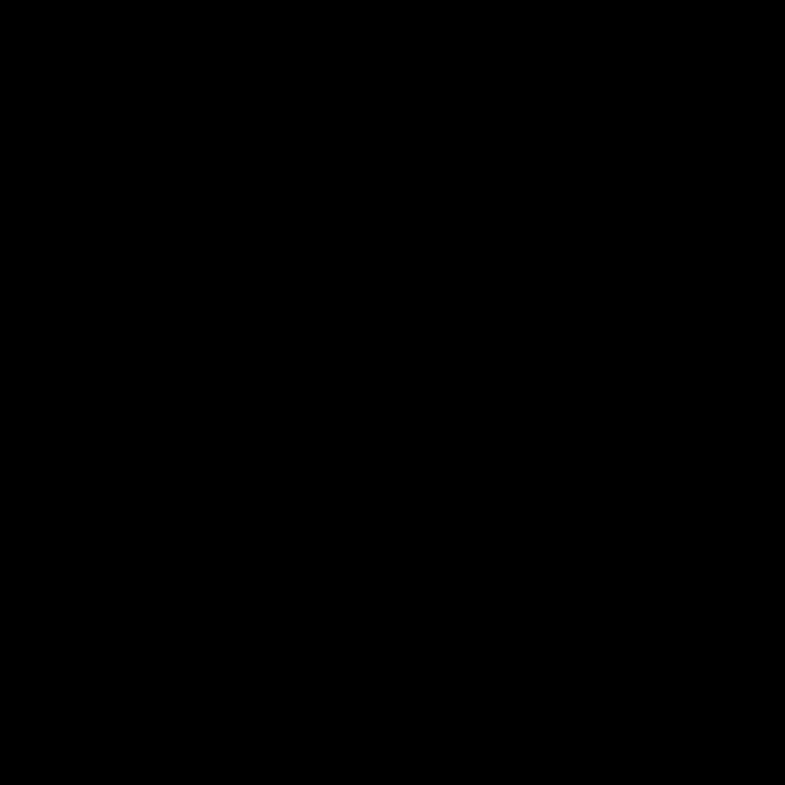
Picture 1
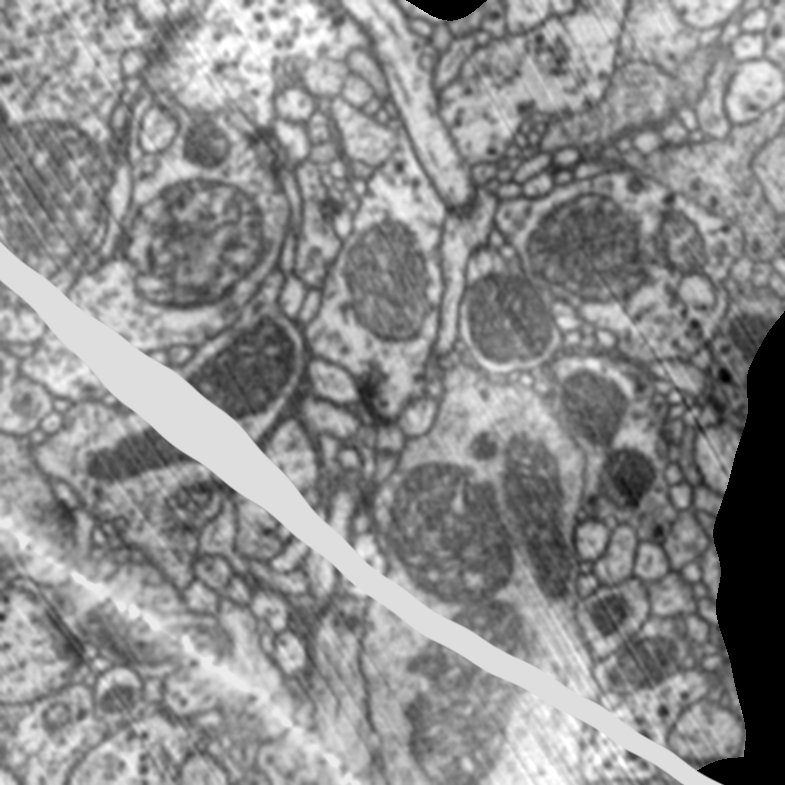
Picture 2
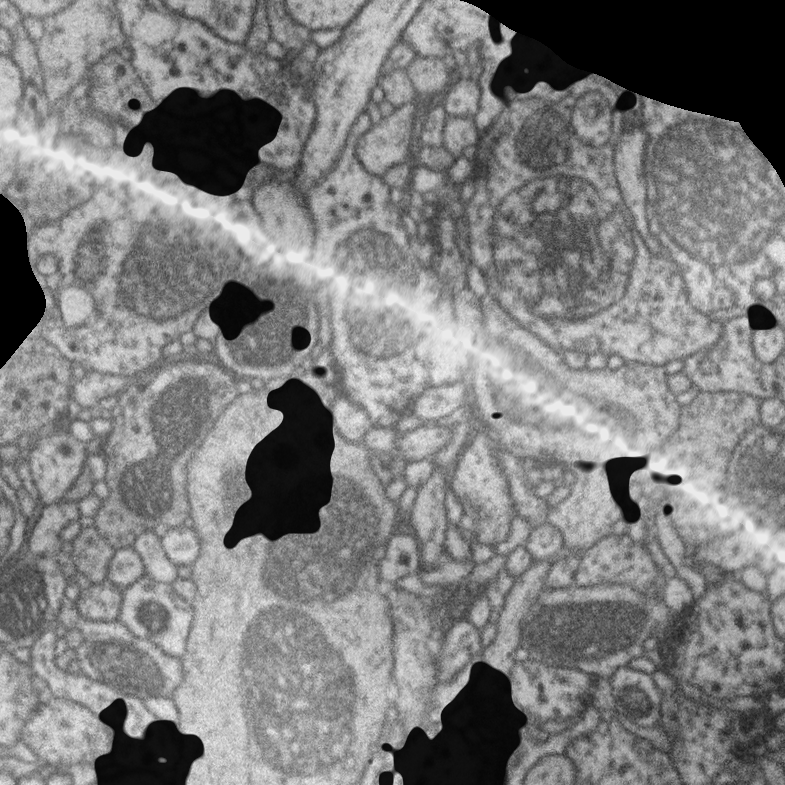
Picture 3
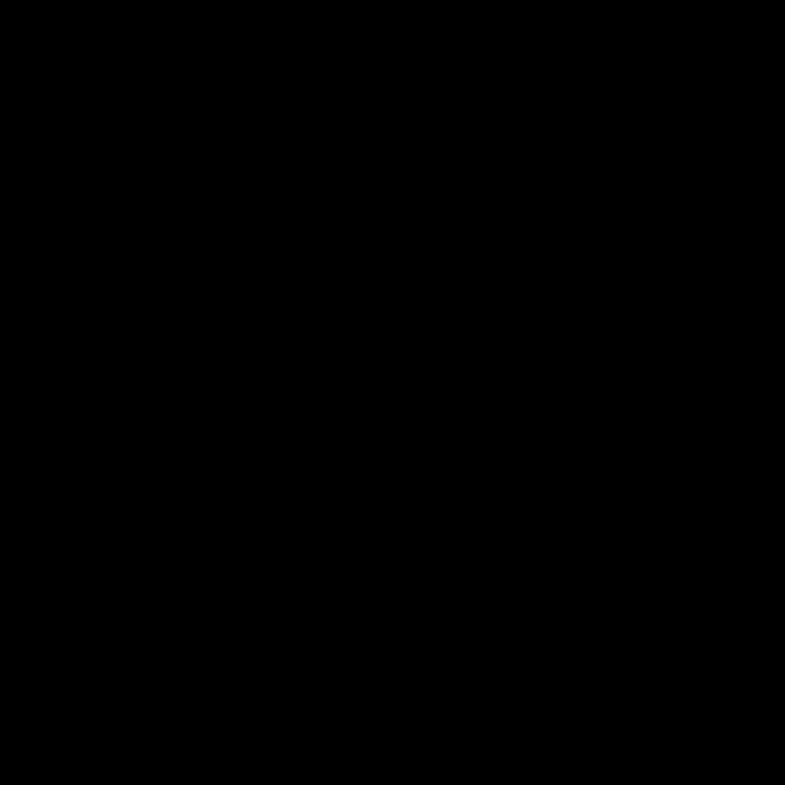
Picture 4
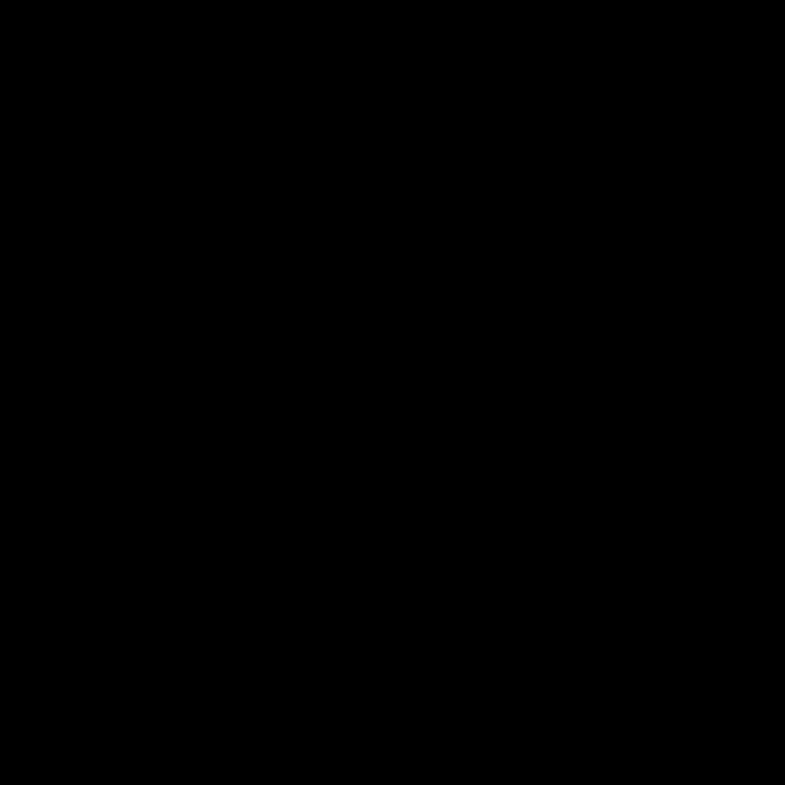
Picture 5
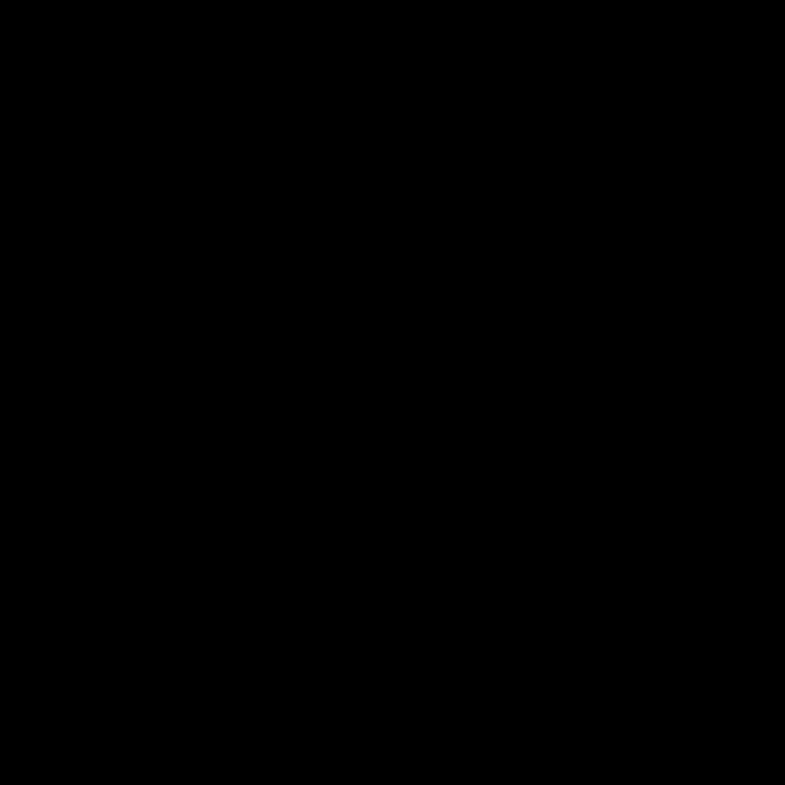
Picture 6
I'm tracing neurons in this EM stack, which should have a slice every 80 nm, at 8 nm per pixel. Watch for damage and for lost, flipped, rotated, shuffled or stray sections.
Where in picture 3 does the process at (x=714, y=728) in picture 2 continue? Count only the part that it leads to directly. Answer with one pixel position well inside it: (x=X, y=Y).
(x=62, y=733)

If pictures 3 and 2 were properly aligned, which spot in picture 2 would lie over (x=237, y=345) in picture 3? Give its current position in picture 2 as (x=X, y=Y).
(x=532, y=335)

